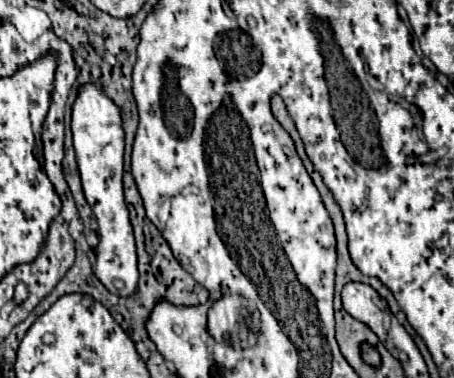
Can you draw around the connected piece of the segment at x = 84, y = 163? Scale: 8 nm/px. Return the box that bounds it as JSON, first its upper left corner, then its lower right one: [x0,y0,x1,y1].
[72,83,138,297]

